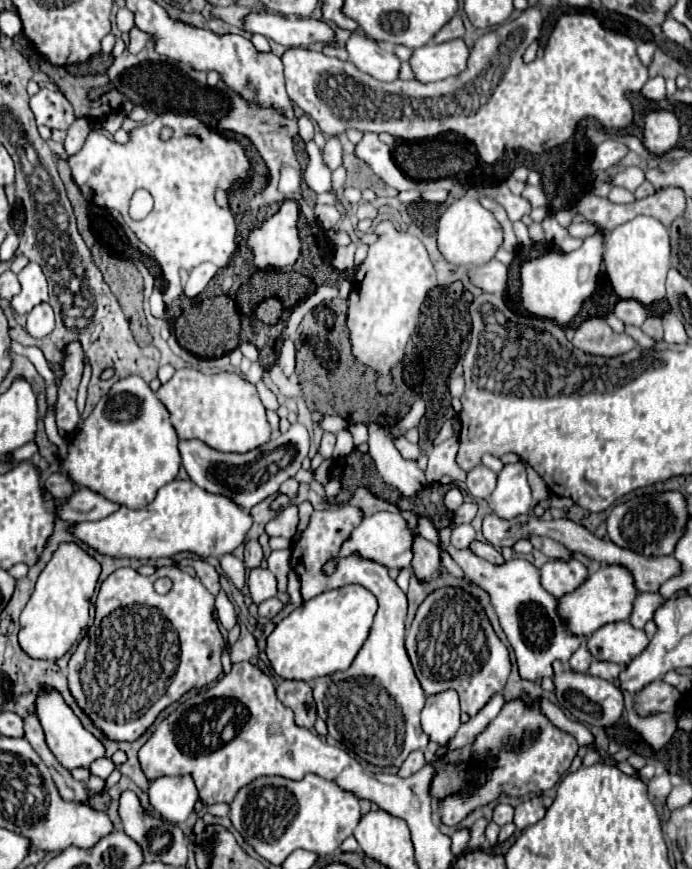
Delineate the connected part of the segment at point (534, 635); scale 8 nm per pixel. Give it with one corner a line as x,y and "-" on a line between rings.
441,528
439,530
441,550
447,552
457,562
457,566
467,574
467,578
471,582
475,582
479,588
483,588
489,594
495,614
499,618
499,624
501,624
509,644
515,650
521,678
531,680
531,682
535,682
539,678
551,678
553,660
567,662
585,638
573,636
567,630
567,626
559,620
559,616
555,612
557,600
541,586
539,570
523,558
513,558
501,566
489,564
487,560
475,556
471,552
471,548
465,548
465,550
453,548
449,538
451,538
451,528

